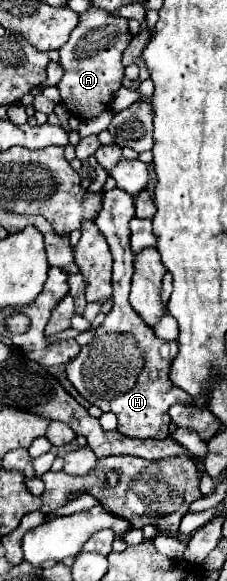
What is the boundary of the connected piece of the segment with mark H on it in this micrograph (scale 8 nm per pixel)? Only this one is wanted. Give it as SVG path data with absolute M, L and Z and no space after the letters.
M119 188L103 192L103 206L95 224L113 254L113 308L97 328L93 342L83 346L79 356L67 364L67 378L85 400L99 406L103 412L117 414L117 430L121 434L129 438L167 438L171 422L169 406L192 404L207 407L209 396L193 398L171 384L169 366L177 356L177 342L159 340L153 334L153 328L141 322L127 300L133 278L133 254L129 250L129 220L133 216L135 200L127 192Z

